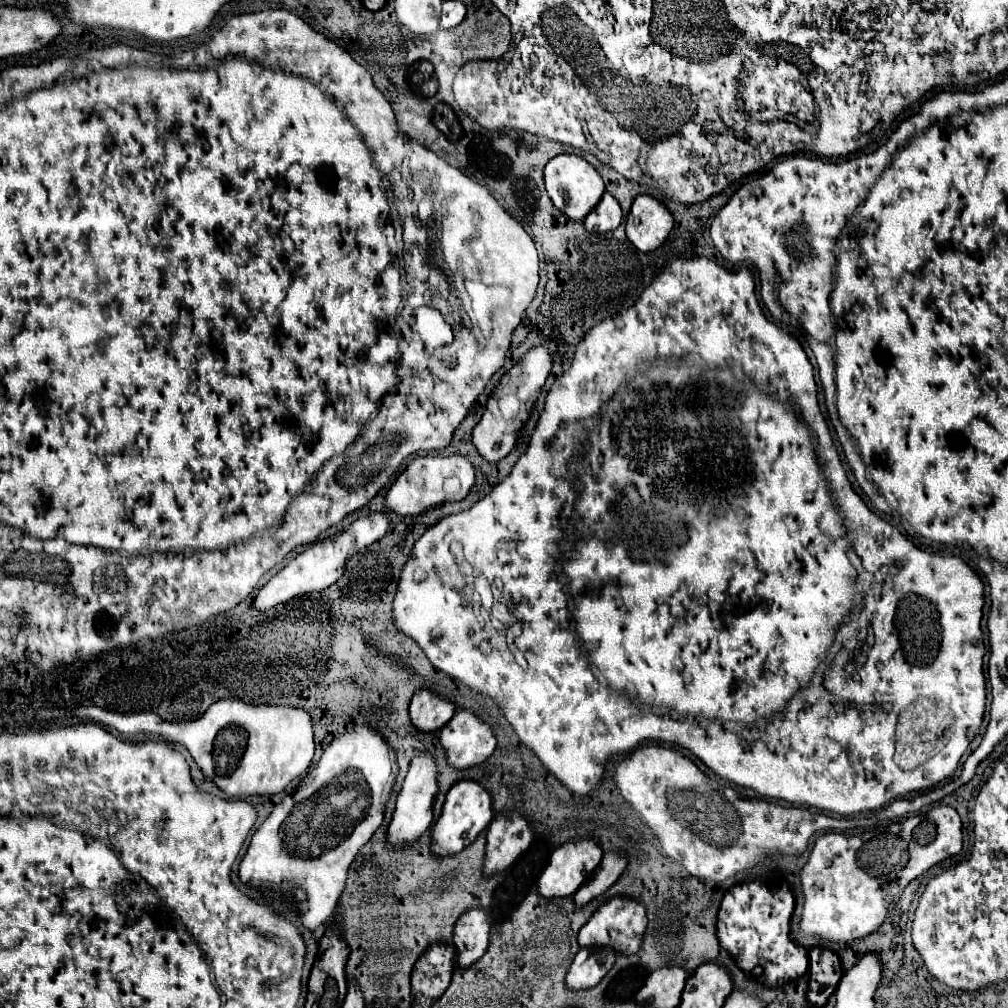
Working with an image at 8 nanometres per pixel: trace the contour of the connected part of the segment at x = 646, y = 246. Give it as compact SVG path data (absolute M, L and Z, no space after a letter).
M637 195L627 215L627 239L643 253L655 251L675 225L669 209L651 195Z

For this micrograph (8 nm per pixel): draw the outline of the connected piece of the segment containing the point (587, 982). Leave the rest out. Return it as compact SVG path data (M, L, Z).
M583 947L565 977L565 985L571 991L581 991L581 989L591 989L595 987L607 971L613 967L617 955L611 955L611 951L591 951L589 947Z

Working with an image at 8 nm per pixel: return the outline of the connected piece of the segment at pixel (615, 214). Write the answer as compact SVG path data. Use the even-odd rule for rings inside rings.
M603 193L603 199L597 203L595 211L587 215L583 225L589 233L607 233L617 229L621 219L623 219L623 213L617 199L609 193Z

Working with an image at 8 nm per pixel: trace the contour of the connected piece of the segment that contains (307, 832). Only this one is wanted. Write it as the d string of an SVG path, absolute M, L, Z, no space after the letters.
M359 725L355 731L343 733L323 751L319 763L305 775L297 791L275 805L271 815L255 831L251 845L239 865L239 879L255 889L273 889L283 883L297 901L307 905L301 925L311 931L321 927L337 909L337 901L345 887L347 869L353 863L357 851L373 837L383 821L383 809L391 795L395 777L395 753L375 729Z

